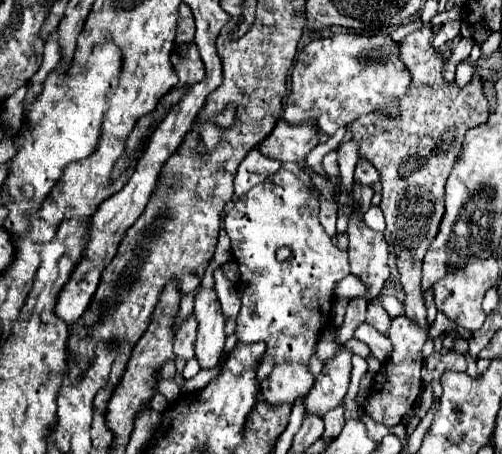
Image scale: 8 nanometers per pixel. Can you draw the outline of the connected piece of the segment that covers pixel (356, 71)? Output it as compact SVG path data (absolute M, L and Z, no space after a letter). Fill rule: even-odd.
M337 33L327 39L313 39L297 55L283 119L287 123L313 123L315 119L319 129L333 135L341 125L351 125L377 107L389 107L389 113L395 115L395 111L399 111L395 101L407 91L411 77L397 57L395 41L385 35L363 37Z

